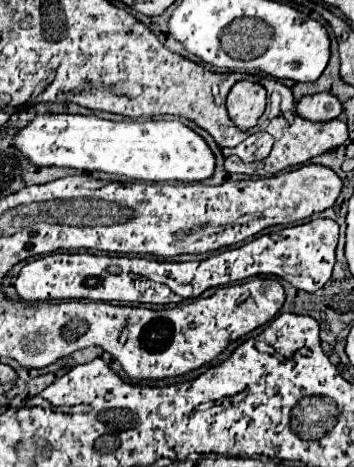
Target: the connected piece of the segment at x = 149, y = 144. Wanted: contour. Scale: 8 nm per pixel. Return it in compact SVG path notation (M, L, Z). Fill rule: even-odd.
M36 115L28 127L24 127L16 139L16 149L28 157L34 165L40 167L74 167L80 171L104 171L124 175L136 181L202 181L214 173L214 155L208 149L206 141L196 135L190 127L180 121L106 121L86 115Z

